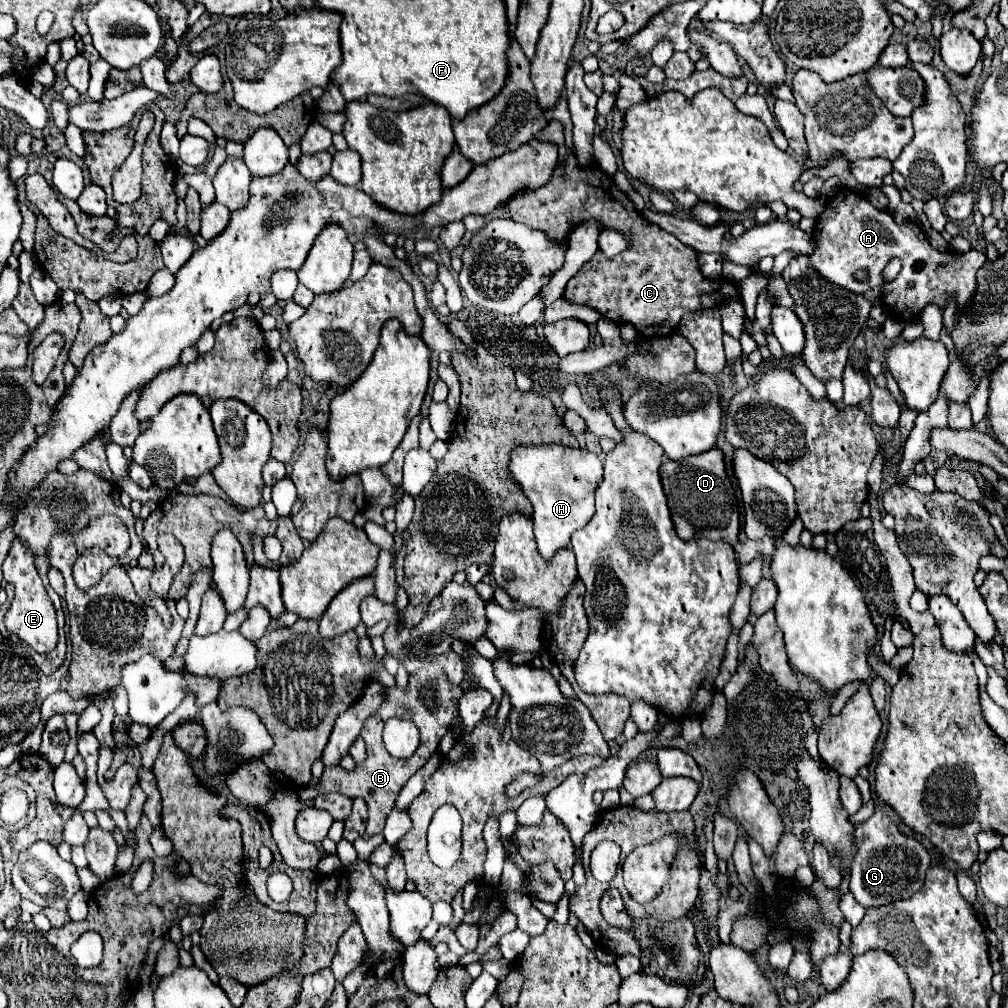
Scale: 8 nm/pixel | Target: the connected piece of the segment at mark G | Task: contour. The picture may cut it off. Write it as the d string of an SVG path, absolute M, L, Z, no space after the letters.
M876 806L874 814L866 822L854 826L854 844L856 856L850 872L850 890L864 908L906 900L922 888L930 866L930 854L916 838L902 834L898 824L884 814L882 806Z

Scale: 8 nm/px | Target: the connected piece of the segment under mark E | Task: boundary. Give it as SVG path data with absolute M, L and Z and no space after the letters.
M14 538L12 548L10 548L10 552L2 564L2 574L4 574L4 580L14 584L14 588L16 588L16 596L12 600L12 606L4 616L6 628L12 634L16 634L20 640L24 640L28 646L32 646L36 652L40 652L40 654L52 652L56 642L58 642L56 612L54 612L54 606L52 606L46 590L42 588L42 580L34 568L32 552L18 538Z

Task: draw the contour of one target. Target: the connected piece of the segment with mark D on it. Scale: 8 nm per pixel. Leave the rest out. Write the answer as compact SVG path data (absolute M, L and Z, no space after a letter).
M718 448L676 462L664 458L660 468L660 478L672 514L674 530L682 540L696 540L700 534L702 538L714 542L726 540L730 546L738 542L740 520L738 520L736 496L724 468L722 452Z

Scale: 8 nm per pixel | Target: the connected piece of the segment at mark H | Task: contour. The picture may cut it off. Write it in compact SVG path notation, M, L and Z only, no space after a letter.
M564 444L518 446L510 452L508 472L532 504L538 550L544 560L552 560L560 548L570 546L572 532L590 522L594 514L594 492L602 482L602 460L586 448L570 448Z

